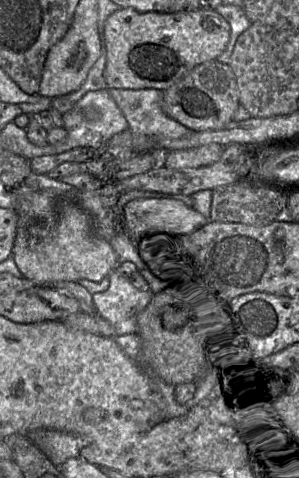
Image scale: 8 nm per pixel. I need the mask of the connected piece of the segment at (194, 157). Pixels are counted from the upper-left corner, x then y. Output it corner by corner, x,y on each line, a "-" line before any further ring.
217,143
172,150
167,153
164,166
176,170
208,166
218,161
223,151
224,146

